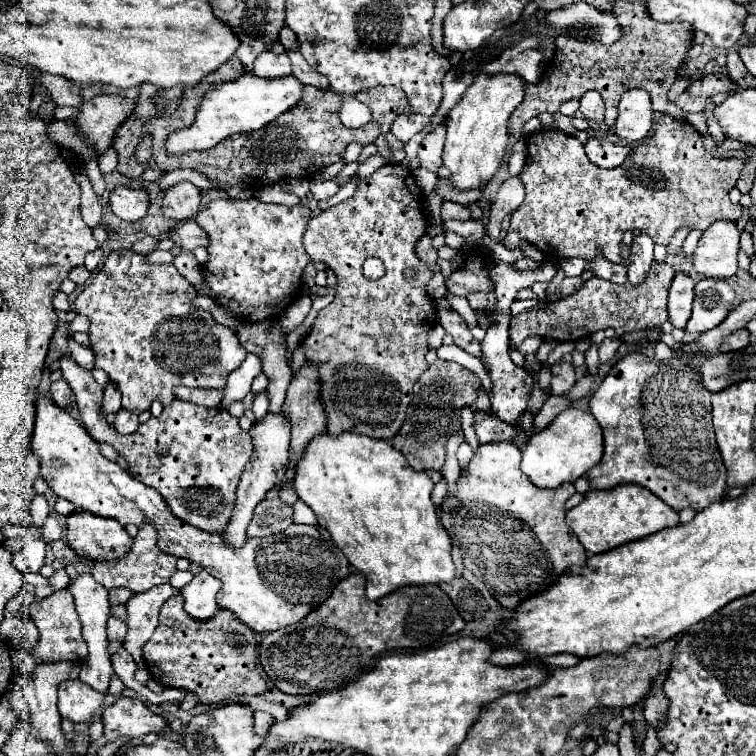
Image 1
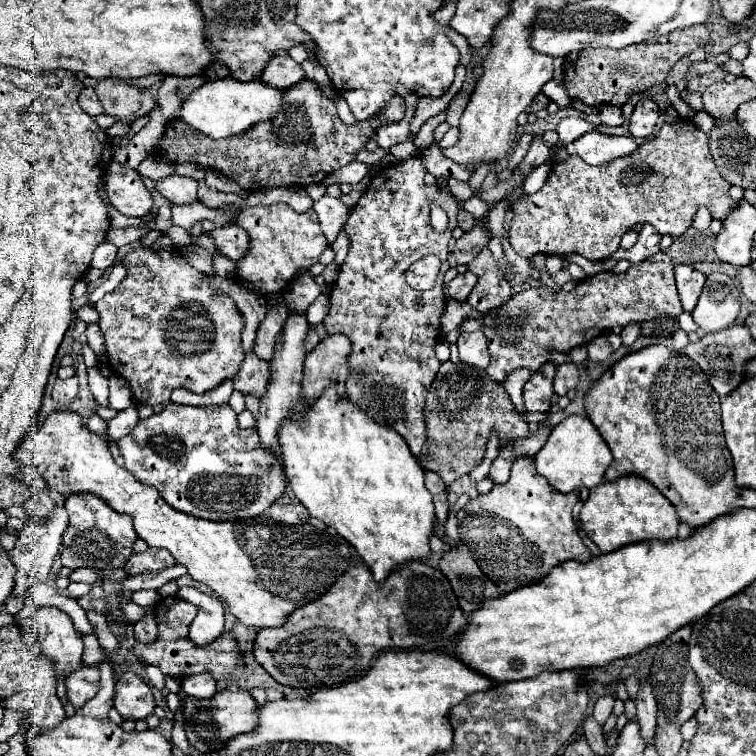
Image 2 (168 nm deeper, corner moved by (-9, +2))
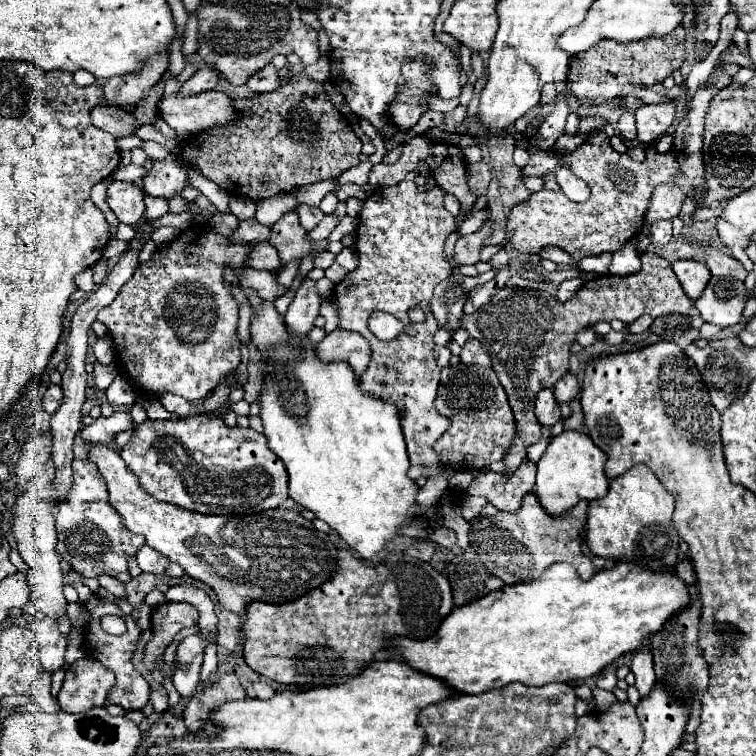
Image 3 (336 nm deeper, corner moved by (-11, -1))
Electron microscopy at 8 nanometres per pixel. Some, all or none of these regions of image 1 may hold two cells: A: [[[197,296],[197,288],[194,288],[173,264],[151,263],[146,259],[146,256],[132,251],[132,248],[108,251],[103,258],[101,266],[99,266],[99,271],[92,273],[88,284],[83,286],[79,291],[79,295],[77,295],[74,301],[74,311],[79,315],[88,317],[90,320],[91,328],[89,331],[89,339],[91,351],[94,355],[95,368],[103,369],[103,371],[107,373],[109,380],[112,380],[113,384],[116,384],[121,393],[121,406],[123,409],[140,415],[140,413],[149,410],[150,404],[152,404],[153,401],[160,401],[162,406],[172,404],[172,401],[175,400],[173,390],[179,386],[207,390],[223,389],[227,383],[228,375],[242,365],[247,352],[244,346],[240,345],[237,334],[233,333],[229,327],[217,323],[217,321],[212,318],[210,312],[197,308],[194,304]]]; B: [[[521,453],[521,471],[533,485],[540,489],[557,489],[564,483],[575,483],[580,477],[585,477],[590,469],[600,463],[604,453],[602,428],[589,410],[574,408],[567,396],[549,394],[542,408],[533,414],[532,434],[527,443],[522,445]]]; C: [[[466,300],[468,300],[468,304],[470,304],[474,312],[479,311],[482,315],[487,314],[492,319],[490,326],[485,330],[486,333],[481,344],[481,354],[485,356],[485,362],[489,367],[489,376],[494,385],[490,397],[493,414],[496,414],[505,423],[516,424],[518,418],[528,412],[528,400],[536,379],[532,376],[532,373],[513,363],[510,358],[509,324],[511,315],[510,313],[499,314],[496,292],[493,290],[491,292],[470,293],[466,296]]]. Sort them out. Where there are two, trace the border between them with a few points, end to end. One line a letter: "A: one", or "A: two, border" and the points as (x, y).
A: one
B: two, border (571, 406), (562, 410), (542, 430), (532, 434)
C: one

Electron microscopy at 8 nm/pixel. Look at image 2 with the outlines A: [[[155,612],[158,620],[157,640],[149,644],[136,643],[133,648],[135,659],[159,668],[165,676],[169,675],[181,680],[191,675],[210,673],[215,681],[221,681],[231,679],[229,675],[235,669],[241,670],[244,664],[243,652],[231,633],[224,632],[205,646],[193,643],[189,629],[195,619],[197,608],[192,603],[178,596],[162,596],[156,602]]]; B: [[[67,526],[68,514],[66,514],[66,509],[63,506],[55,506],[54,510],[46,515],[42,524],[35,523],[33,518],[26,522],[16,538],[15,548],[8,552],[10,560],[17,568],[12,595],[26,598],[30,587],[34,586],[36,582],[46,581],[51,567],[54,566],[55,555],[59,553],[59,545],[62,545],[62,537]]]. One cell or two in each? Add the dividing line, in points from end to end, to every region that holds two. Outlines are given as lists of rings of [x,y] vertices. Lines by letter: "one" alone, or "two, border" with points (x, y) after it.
A: one
B: one

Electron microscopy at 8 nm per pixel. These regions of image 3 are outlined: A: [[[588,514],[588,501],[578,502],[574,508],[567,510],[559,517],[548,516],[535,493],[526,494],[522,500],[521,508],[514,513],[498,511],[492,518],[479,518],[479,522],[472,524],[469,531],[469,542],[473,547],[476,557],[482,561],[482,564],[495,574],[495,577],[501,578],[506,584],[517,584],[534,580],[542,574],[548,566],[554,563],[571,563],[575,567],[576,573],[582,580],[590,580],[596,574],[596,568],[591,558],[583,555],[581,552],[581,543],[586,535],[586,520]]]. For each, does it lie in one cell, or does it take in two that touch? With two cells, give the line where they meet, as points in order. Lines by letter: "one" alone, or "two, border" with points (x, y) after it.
A: one

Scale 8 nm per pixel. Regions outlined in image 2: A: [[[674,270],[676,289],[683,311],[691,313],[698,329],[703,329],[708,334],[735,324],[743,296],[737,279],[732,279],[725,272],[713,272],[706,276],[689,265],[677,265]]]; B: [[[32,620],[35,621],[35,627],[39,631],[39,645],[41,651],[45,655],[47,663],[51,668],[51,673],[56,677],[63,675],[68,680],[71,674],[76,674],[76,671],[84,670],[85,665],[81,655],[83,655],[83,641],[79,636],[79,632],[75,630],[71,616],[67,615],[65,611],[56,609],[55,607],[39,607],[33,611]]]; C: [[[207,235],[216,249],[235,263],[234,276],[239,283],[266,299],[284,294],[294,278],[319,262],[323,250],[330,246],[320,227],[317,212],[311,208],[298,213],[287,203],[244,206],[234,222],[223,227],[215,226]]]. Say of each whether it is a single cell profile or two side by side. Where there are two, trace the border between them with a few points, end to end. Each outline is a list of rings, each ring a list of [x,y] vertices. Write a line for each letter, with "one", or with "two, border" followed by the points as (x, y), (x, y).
A: two, border (706, 276), (700, 294), (692, 312)
B: one
C: two, border (233, 222), (240, 226), (248, 236), (246, 251), (234, 262)

